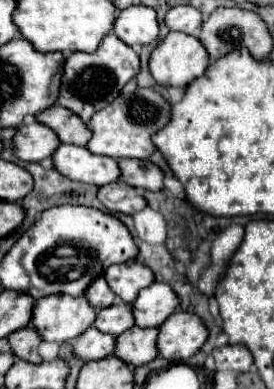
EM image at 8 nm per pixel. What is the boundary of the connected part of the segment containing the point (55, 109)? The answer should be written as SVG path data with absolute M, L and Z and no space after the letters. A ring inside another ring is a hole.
M55 104L49 110L43 110L41 114L37 114L35 118L39 122L47 124L49 128L53 128L63 144L87 146L87 142L91 138L91 130L87 128L87 124L81 122L81 118L77 118L77 114L73 114L71 110L65 110L63 106Z

